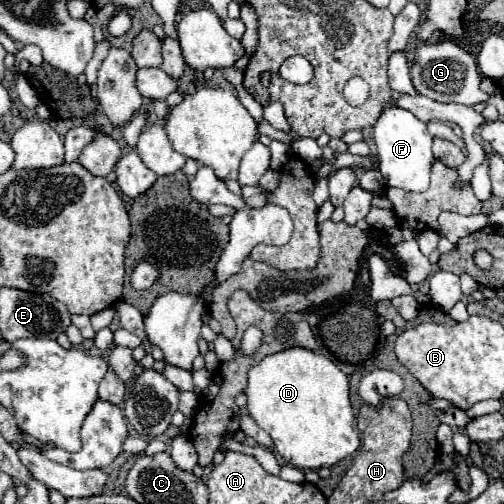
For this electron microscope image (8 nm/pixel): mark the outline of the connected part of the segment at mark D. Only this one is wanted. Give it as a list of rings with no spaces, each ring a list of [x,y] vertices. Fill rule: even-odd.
[[[291,347],[267,355],[249,369],[245,395],[249,415],[273,437],[277,453],[299,469],[331,467],[361,447],[359,431],[353,429],[349,379],[335,361],[321,353]]]

